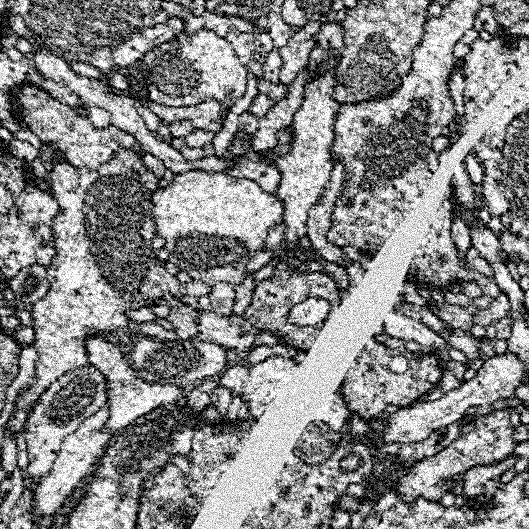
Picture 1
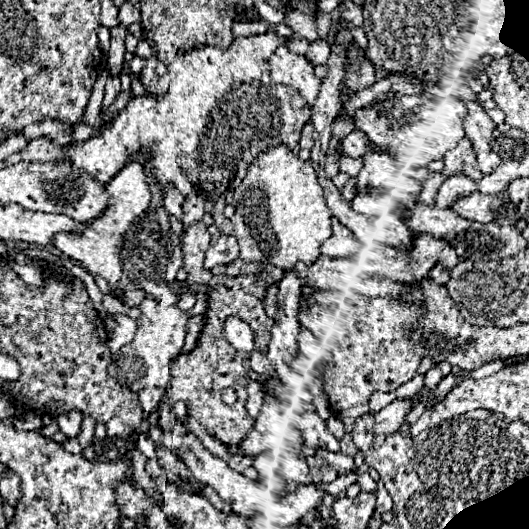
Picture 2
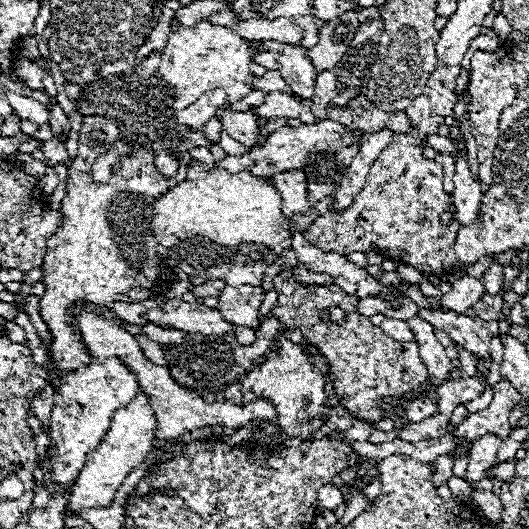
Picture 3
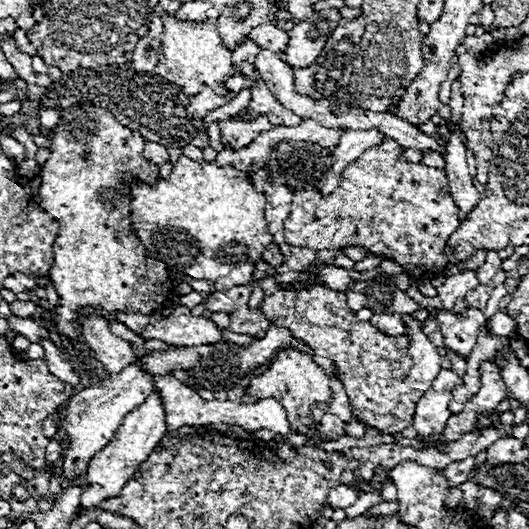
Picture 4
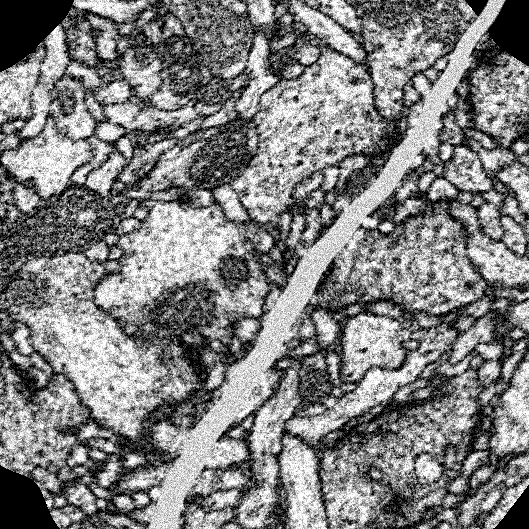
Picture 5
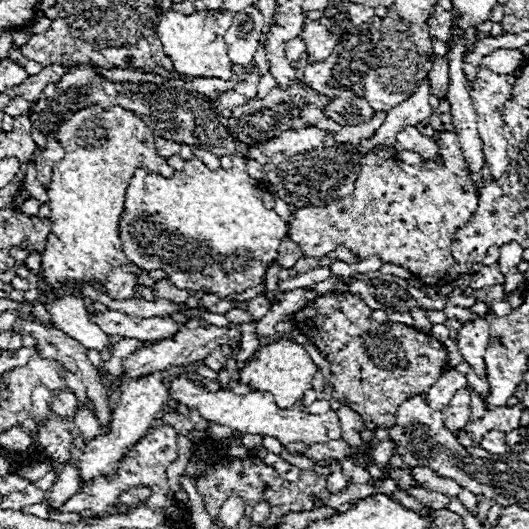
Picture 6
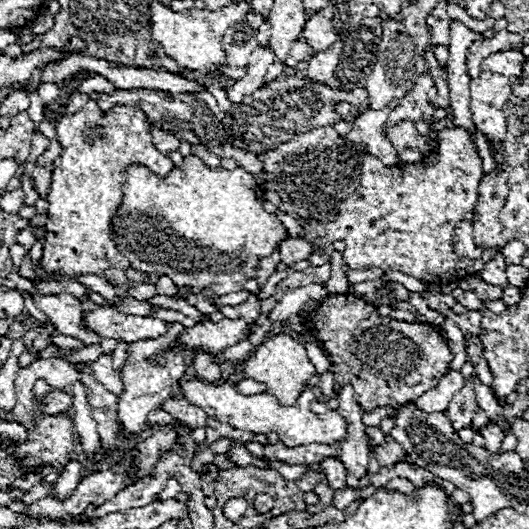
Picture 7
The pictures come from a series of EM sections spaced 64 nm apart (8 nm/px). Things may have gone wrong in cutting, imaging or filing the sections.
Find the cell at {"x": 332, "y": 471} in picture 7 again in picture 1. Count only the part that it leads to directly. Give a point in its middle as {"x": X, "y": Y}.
{"x": 342, "y": 519}

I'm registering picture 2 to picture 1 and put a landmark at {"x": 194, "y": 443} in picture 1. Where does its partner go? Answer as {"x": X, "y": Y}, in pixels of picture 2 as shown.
{"x": 70, "y": 303}

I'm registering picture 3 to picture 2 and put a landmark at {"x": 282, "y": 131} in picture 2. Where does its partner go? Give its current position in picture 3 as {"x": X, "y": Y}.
{"x": 151, "y": 194}

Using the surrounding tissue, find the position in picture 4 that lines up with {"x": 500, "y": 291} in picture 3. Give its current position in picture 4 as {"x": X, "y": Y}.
{"x": 488, "y": 287}

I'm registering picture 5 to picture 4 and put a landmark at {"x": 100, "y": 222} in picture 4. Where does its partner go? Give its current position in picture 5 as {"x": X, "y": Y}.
{"x": 117, "y": 341}

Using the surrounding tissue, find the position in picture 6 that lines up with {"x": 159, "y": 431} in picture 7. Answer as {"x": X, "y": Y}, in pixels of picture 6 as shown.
{"x": 159, "y": 431}

